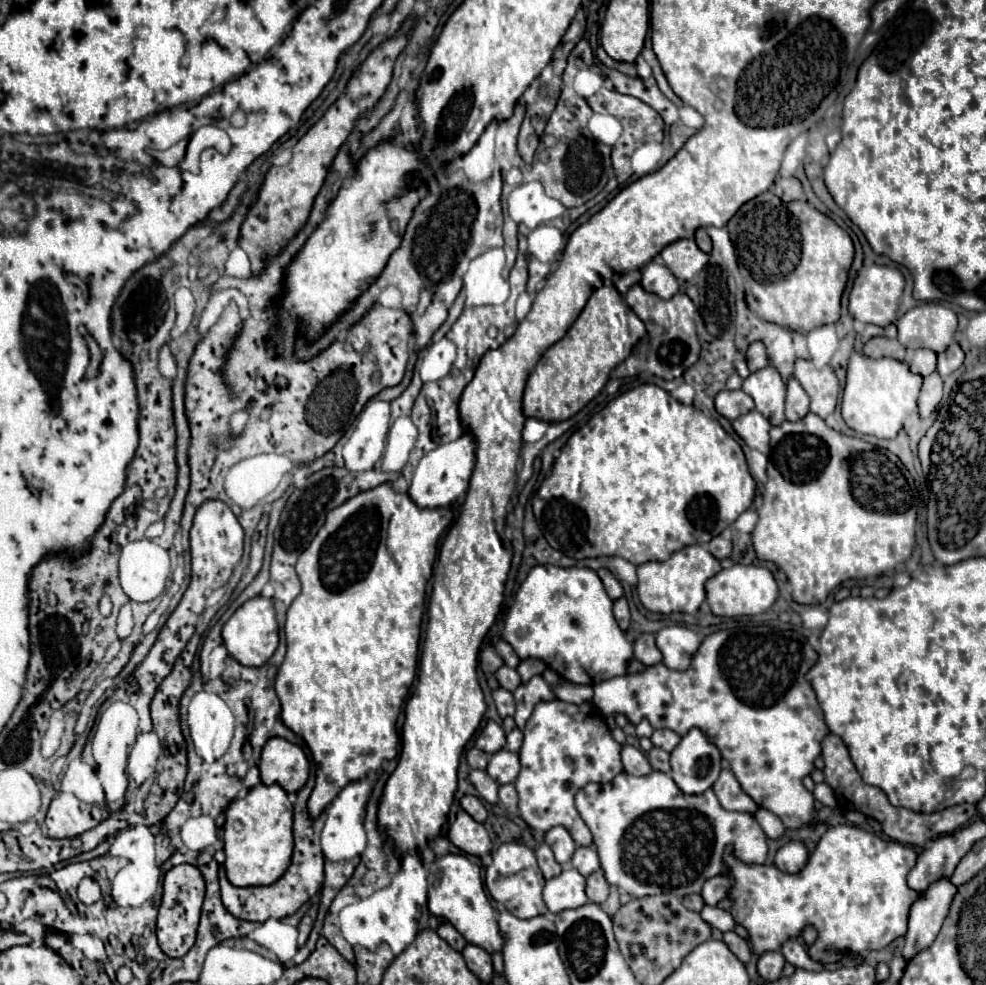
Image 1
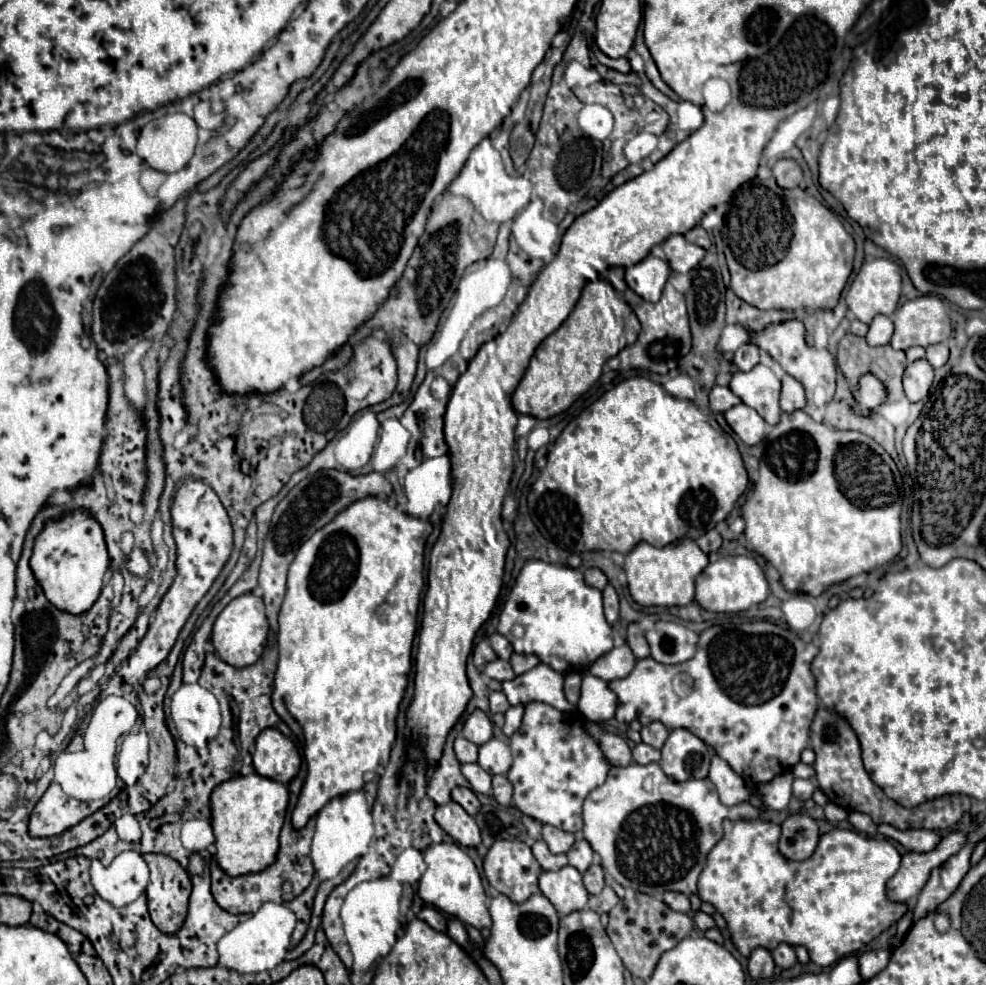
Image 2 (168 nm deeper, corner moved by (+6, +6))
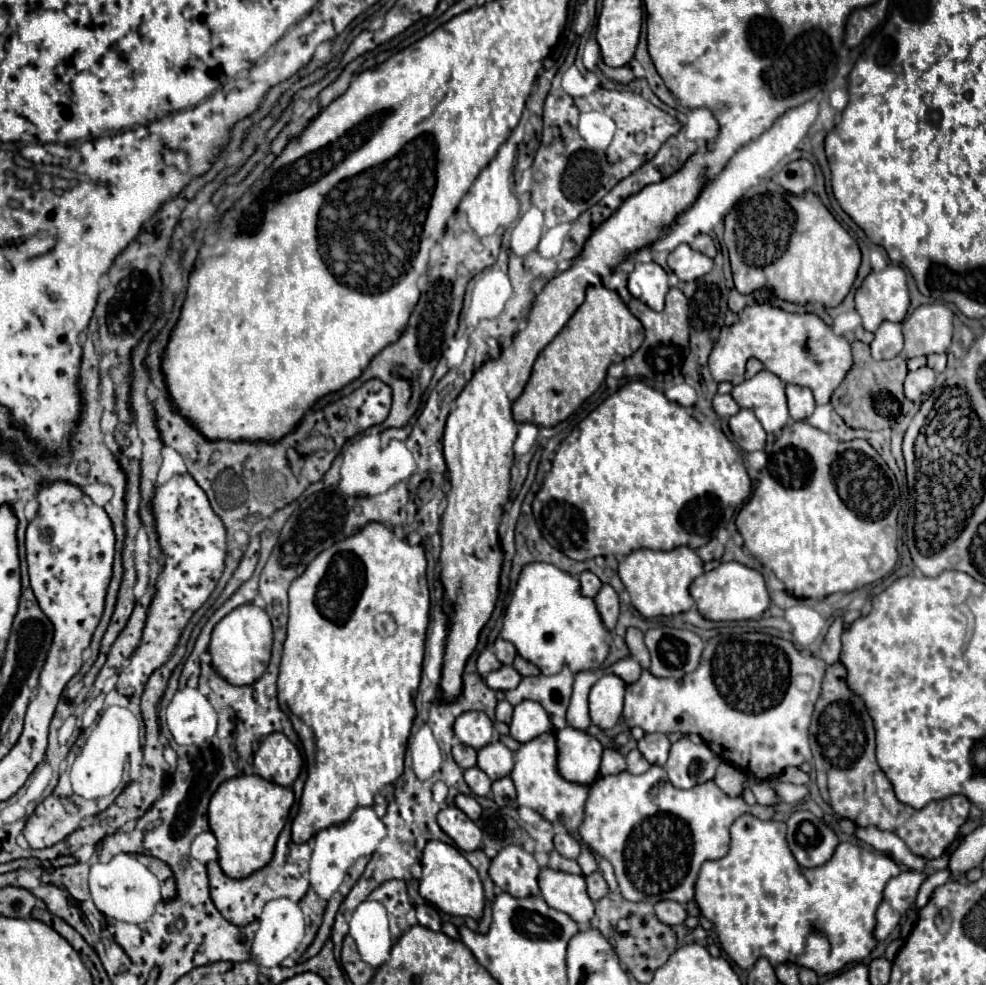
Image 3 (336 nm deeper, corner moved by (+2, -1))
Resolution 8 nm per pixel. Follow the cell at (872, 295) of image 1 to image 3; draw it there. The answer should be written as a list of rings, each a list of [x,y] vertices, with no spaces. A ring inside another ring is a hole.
[[[889,264],[881,272],[871,272],[863,284],[855,292],[855,310],[863,320],[863,328],[875,332],[883,320],[889,322],[903,322],[909,308],[909,290],[907,290],[907,276],[901,266]]]

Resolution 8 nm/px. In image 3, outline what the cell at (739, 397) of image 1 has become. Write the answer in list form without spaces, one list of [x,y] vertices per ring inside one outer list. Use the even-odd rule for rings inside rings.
[[[717,394],[713,398],[713,408],[715,408],[715,412],[719,416],[733,416],[733,414],[737,414],[741,410],[731,394]]]

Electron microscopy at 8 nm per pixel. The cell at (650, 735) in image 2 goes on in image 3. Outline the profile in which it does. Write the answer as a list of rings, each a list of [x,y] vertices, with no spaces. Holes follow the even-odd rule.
[[[645,734],[639,742],[637,742],[637,748],[641,750],[641,754],[651,762],[651,764],[659,764],[663,766],[667,762],[667,754],[669,754],[669,748],[671,748],[671,742],[665,734]]]

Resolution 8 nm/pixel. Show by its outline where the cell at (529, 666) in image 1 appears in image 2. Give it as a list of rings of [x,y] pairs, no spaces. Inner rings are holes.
[[[513,653],[511,655],[511,665],[513,665],[513,671],[517,675],[521,675],[521,673],[527,673],[529,669],[533,669],[535,665],[539,665],[539,659],[535,655],[519,655],[519,653]]]

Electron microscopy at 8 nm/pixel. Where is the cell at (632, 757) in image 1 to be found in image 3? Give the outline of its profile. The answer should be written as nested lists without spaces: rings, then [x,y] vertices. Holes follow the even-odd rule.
[[[605,748],[603,750],[603,758],[601,758],[601,776],[609,776],[609,774],[619,774],[627,770],[627,762],[625,756],[617,750],[617,748]]]

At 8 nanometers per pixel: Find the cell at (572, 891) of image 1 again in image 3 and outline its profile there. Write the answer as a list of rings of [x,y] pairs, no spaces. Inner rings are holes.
[[[541,868],[539,886],[541,886],[545,902],[551,908],[565,912],[579,926],[589,924],[593,910],[595,910],[595,904],[587,896],[583,876],[567,874],[567,872],[555,872],[551,868]]]

